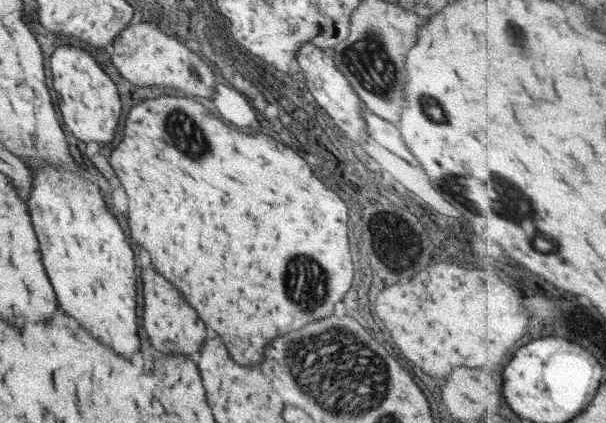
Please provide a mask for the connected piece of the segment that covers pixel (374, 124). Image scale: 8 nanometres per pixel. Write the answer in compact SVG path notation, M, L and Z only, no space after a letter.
M365 106L361 108L363 120L365 121L366 127L368 127L368 131L370 131L369 135L372 135L380 145L386 147L392 153L413 164L414 157L408 153L408 149L406 149L406 145L402 141L403 137L400 135L397 126L394 127L394 123L382 119L375 113L364 109Z

